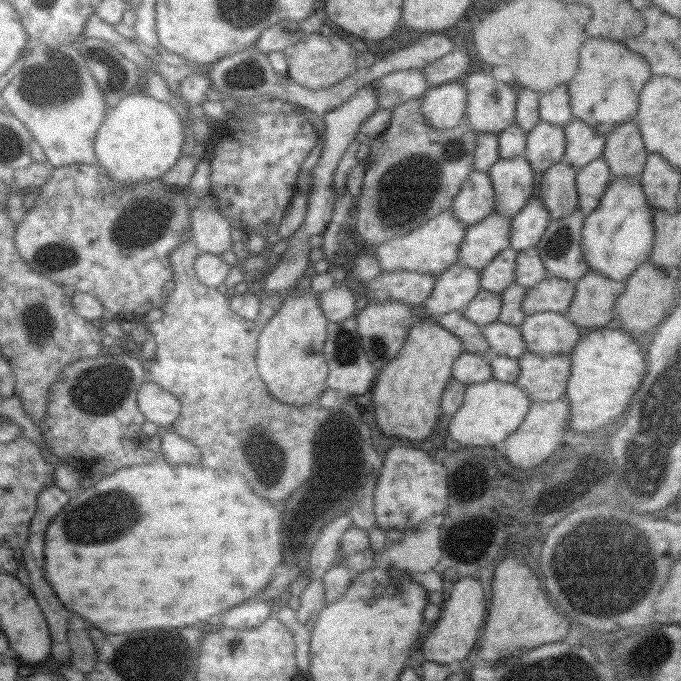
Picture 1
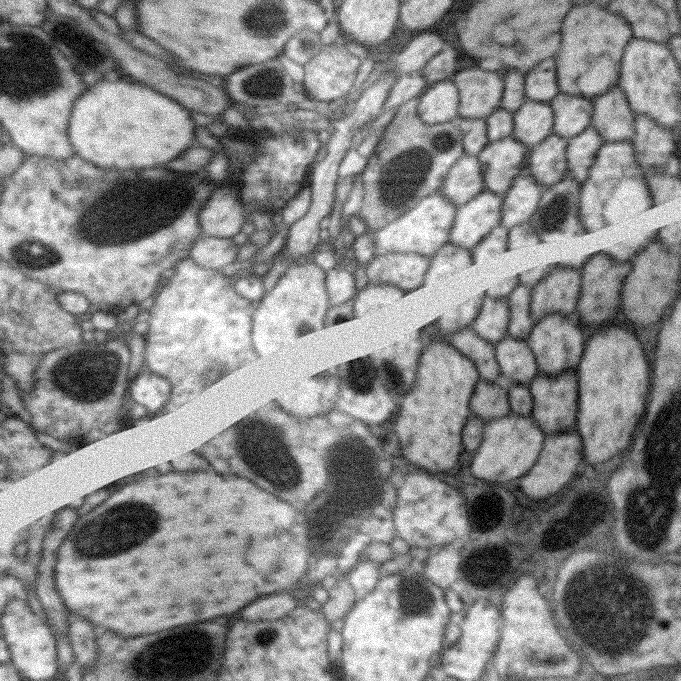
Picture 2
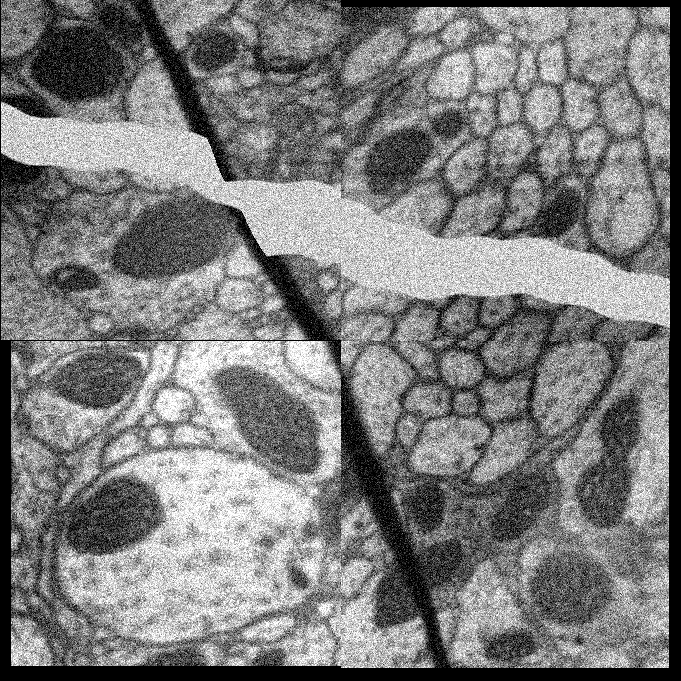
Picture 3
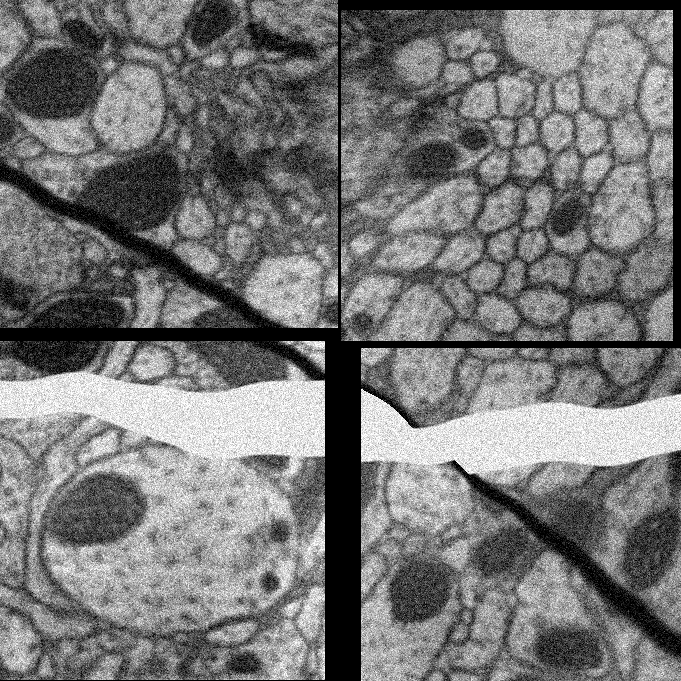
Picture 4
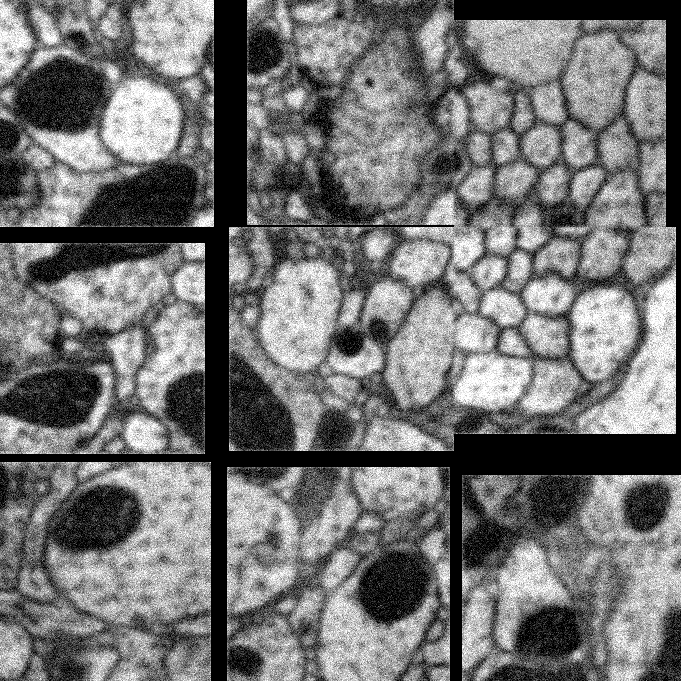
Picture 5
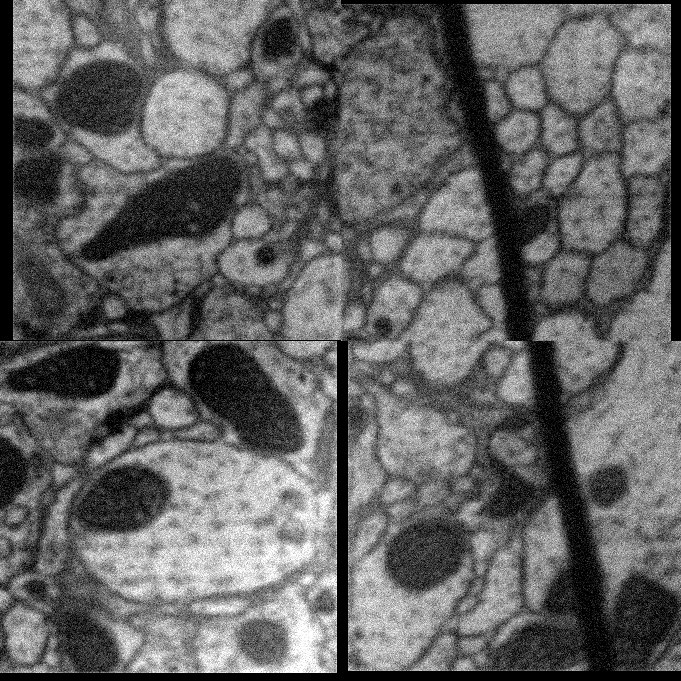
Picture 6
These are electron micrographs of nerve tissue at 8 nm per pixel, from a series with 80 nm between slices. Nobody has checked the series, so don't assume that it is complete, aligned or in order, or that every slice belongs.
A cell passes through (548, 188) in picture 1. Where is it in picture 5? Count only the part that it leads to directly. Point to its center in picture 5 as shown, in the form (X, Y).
(552, 188)

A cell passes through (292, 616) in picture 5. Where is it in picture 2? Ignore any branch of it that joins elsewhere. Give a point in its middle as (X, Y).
(342, 598)

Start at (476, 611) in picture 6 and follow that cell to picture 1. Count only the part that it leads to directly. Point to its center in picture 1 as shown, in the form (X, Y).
(456, 633)

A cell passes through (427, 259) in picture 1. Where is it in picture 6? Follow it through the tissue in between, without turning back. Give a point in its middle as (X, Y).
(474, 202)

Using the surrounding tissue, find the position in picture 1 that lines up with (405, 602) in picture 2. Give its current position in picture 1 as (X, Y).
(383, 592)

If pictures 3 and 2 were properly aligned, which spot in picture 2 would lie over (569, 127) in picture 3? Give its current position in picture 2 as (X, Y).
(564, 130)

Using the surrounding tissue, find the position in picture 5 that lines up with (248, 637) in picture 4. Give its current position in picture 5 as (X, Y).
(237, 632)

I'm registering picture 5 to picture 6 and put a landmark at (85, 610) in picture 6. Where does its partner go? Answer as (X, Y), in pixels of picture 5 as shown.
(65, 627)

